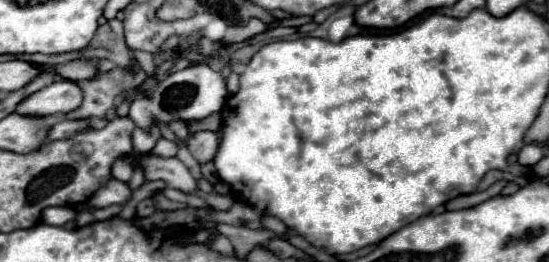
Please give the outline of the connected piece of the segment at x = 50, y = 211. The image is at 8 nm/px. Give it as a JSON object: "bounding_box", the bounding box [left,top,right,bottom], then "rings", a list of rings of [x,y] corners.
{"bounding_box":[41,207,77,225],"rings":[[[47,207],[41,213],[41,221],[47,225],[65,225],[67,221],[75,219],[77,211],[71,207]]]}

